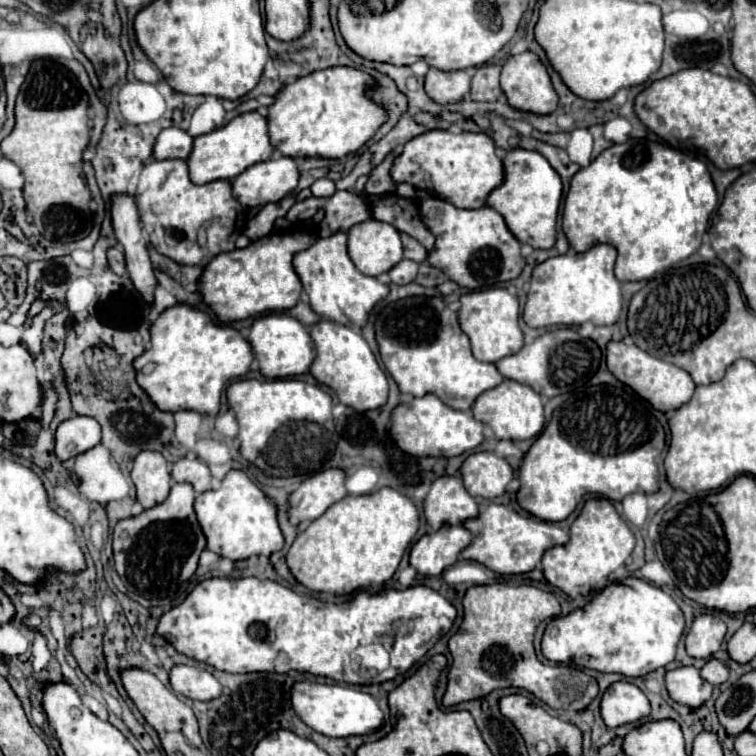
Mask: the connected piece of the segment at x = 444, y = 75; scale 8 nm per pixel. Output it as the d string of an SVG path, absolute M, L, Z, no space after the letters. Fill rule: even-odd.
M431 68L425 76L425 92L437 104L455 104L469 92L469 82L471 78L463 70L441 72Z

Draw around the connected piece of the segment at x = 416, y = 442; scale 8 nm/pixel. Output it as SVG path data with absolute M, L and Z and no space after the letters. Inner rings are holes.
M427 394L423 398L413 398L409 402L401 402L391 410L391 428L389 436L397 448L403 452L425 458L425 456L459 456L467 450L477 448L483 442L483 424L473 418L471 412L459 412L445 406L435 394Z

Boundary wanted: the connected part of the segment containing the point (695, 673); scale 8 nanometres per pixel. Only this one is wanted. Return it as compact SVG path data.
M695 666L669 670L665 674L665 682L667 682L669 696L675 702L691 706L691 708L699 708L705 700L709 700L713 692L713 686L699 676L699 670Z

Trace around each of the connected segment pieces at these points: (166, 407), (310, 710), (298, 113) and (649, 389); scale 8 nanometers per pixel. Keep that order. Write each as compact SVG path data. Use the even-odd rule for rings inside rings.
M175 304L153 322L151 348L135 358L133 368L139 386L159 410L173 414L193 410L215 416L219 412L219 398L225 384L247 374L251 362L251 346L235 328L215 322L205 312L193 310L187 304ZM145 364L155 364L155 368L149 374L139 374Z
M297 682L293 686L293 710L297 716L315 732L325 734L329 738L347 738L357 734L371 734L383 724L383 712L375 698L367 692L361 692L353 686L341 684L315 684L315 682Z
M325 68L311 72L309 76L297 78L293 84L285 84L275 94L275 102L269 106L267 114L267 132L273 148L289 158L329 158L329 160L337 160L351 152L357 152L387 118L383 106L375 104L365 94L365 88L369 84L373 84L373 78L355 68Z
M609 342L607 344L607 368L611 370L611 374L617 380L631 386L643 400L647 400L655 410L661 410L661 412L677 410L679 406L689 402L689 398L693 396L693 390L695 390L695 382L691 380L691 376L685 370L681 370L679 366L673 366L665 360L653 358L651 354L645 354L635 344Z

